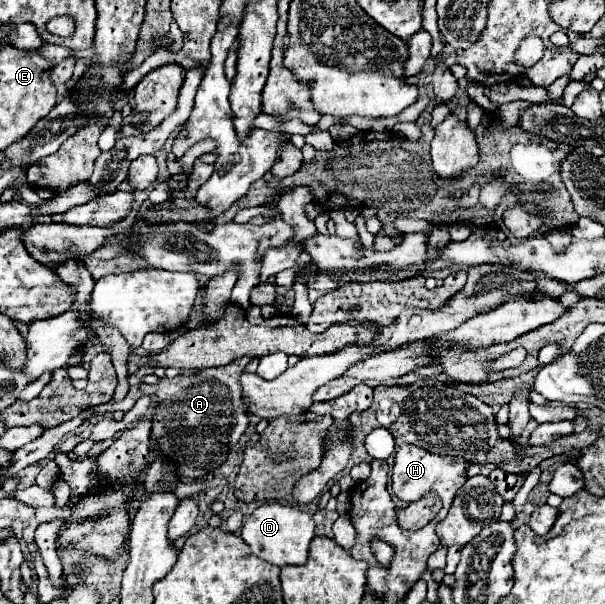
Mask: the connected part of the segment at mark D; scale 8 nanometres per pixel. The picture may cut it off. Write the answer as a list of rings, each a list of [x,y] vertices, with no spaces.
[[[264,503],[244,521],[242,539],[260,559],[268,563],[274,563],[278,567],[304,565],[308,561],[310,541],[314,539],[314,519],[308,513],[290,505]]]

